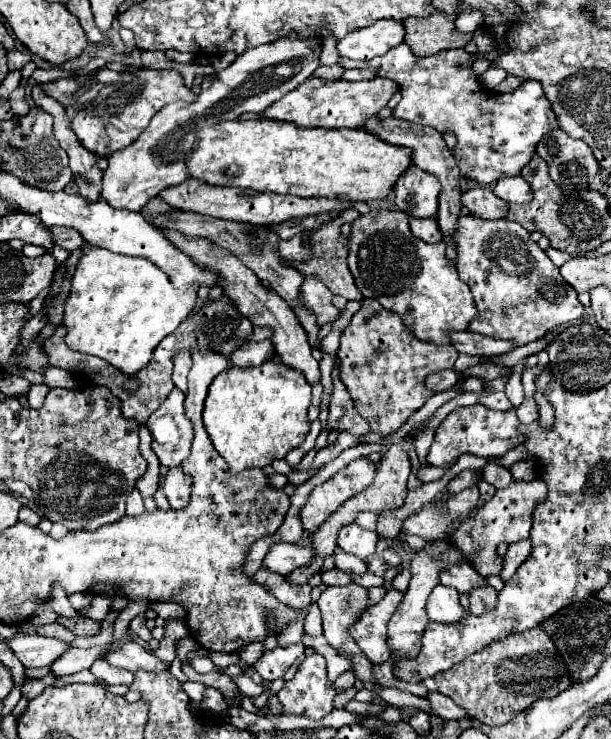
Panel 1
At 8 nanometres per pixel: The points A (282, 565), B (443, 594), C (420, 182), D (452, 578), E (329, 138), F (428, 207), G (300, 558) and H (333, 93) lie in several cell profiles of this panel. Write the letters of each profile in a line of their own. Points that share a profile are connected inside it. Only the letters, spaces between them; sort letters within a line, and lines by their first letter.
A G
B
C F
D
E
H

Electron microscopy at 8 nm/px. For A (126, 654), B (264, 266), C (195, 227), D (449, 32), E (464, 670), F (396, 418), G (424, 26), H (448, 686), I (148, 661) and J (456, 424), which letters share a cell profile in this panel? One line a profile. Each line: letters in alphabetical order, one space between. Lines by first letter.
A I
B C
D G
E H
F
J

